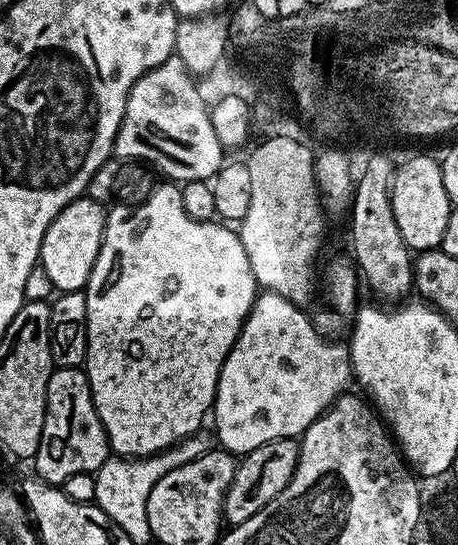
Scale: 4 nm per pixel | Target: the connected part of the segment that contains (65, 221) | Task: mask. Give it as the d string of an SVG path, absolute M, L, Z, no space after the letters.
M90 198L75 200L45 230L45 238L41 242L39 264L49 274L49 282L59 292L78 292L86 289L87 279L97 262L97 254L101 250L103 231L107 225L107 212L104 205Z

